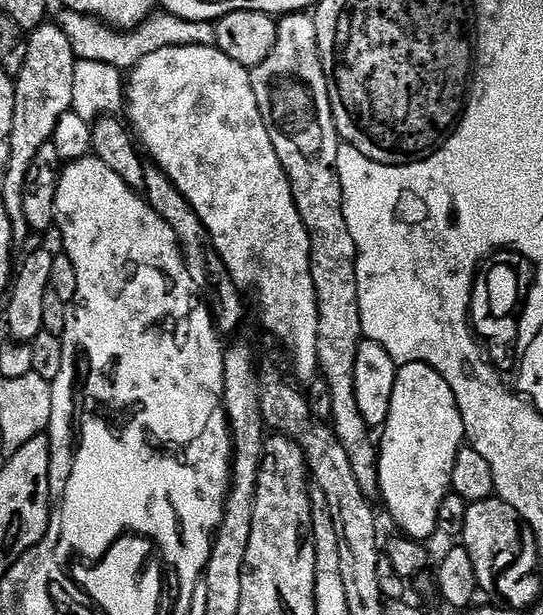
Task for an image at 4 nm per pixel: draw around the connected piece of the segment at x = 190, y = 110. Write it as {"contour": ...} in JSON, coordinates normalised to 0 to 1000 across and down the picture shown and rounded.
{"contour":[[[398,73],[289,80],[236,115],[228,187],[273,259],[276,250],[274,263],[313,289],[379,367],[383,393],[425,457],[440,470],[475,473],[483,525],[534,569],[543,607],[558,620],[576,616],[587,608],[586,485],[571,442],[571,387],[545,340],[527,276],[516,268],[516,255],[508,255],[501,223],[494,223],[479,190],[459,114],[427,99]]]}

